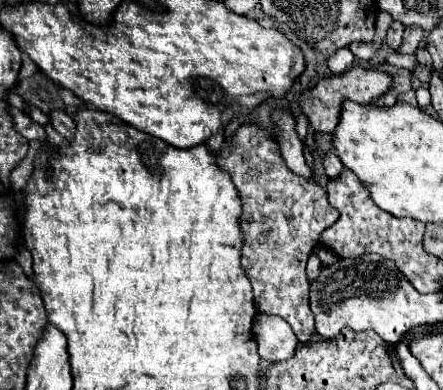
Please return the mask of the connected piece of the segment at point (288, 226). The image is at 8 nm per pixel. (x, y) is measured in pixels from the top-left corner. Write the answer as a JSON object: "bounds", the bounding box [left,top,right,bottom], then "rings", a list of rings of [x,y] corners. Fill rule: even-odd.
{"bounds":[218,126,340,338],"rings":[[[240,126],[228,148],[218,156],[218,166],[230,174],[242,200],[244,246],[240,264],[252,284],[256,310],[284,318],[298,338],[312,338],[314,316],[304,270],[308,256],[320,242],[320,234],[340,218],[340,212],[328,202],[326,190],[288,170],[278,144],[258,126]]]}

